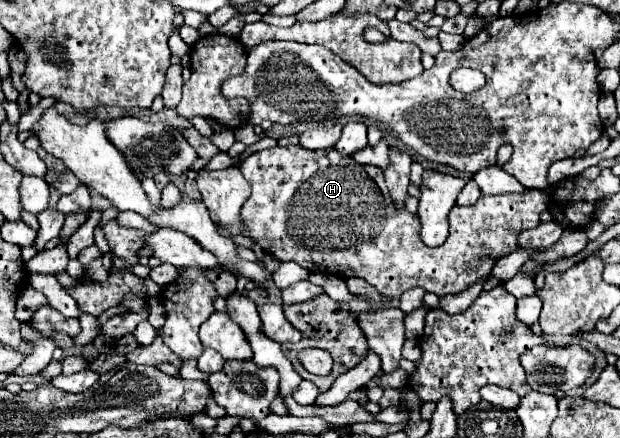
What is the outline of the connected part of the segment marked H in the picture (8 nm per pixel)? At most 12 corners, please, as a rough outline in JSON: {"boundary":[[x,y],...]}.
{"boundary":[[335,148],[239,168],[243,236],[399,298],[465,290],[517,250],[543,190],[453,206],[421,244]]}

